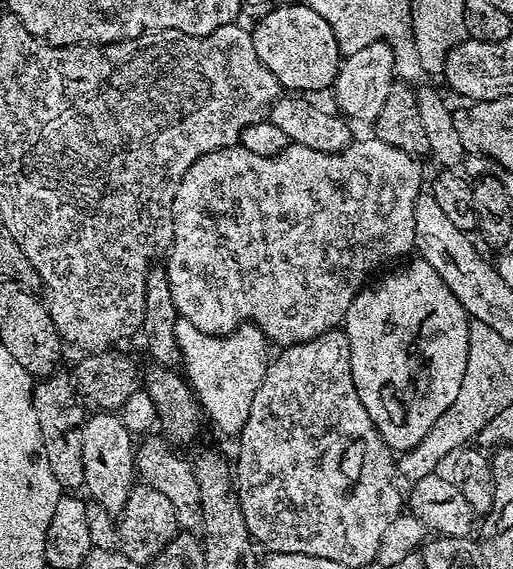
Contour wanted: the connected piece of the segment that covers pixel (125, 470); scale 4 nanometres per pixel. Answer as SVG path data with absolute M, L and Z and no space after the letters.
M108 411L90 414L81 428L83 433L84 490L92 502L103 505L113 517L120 516L127 497L135 485L135 439L123 425L120 416Z

